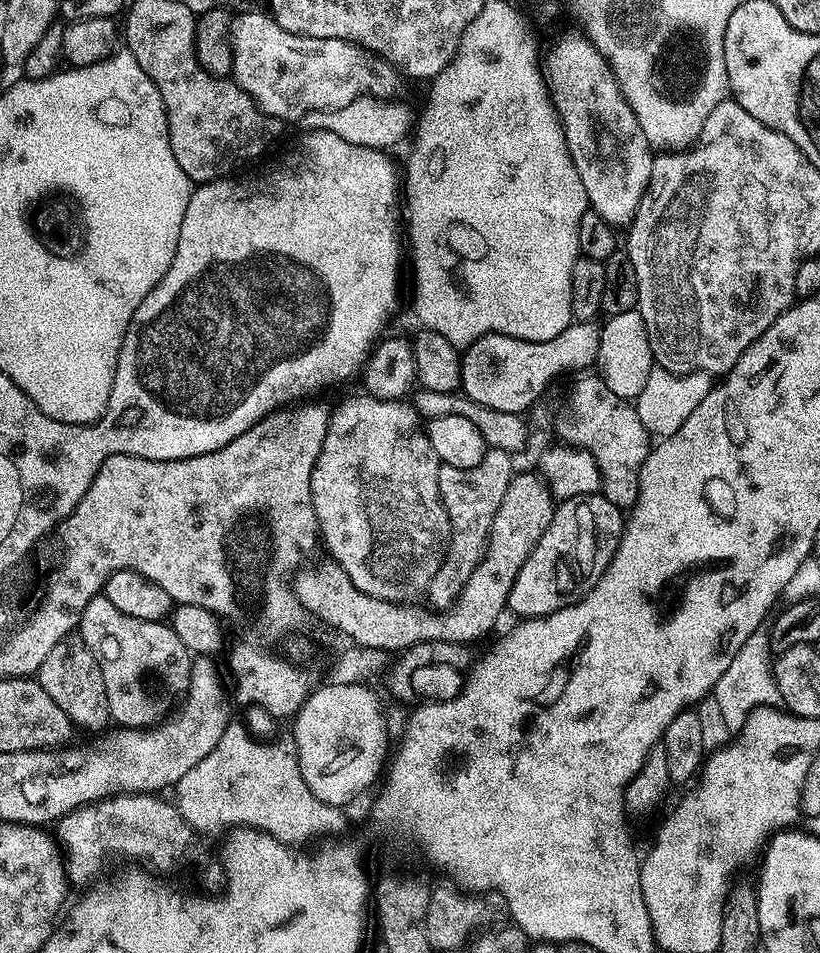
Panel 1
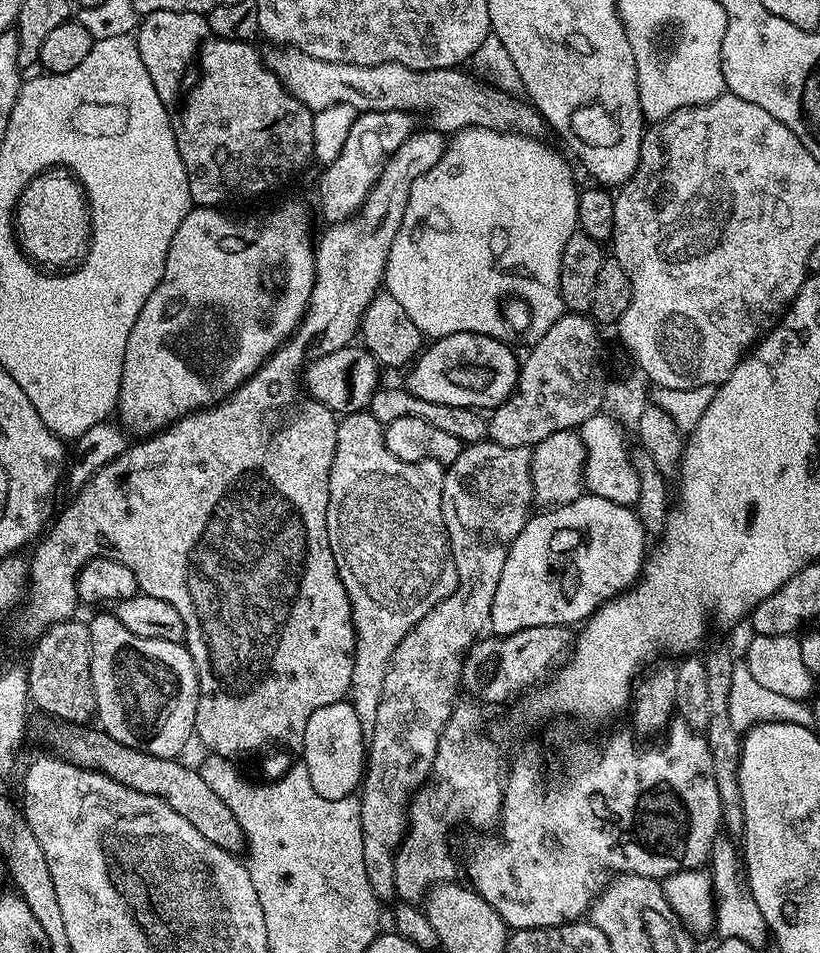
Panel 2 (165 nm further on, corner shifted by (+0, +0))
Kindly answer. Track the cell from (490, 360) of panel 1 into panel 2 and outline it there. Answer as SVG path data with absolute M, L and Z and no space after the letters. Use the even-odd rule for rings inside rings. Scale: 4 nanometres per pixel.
M459 332L437 337L429 343L409 365L404 387L426 402L495 410L516 388L519 365L519 357L516 358L511 348L500 341L499 337Z

